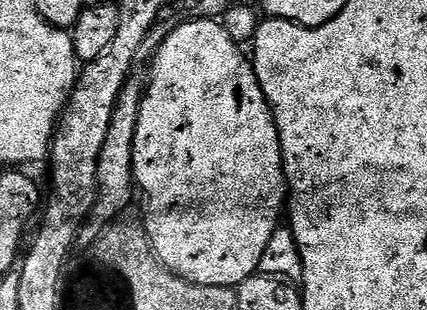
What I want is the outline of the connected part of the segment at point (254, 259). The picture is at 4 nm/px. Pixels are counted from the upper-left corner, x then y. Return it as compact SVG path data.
M189 19L189 24L180 24L160 44L156 57L152 60L152 77L146 80L144 97L138 110L138 128L134 134L134 162L132 174L137 189L144 191L148 199L148 217L142 223L148 229L148 241L168 269L181 276L187 284L198 286L222 286L235 289L242 281L257 275L262 262L262 250L266 250L266 242L270 242L270 234L282 220L286 208L286 181L284 178L284 152L280 148L280 135L272 108L268 99L260 89L256 77L256 68L244 57L245 49L236 43L224 28L223 23L215 19Z

